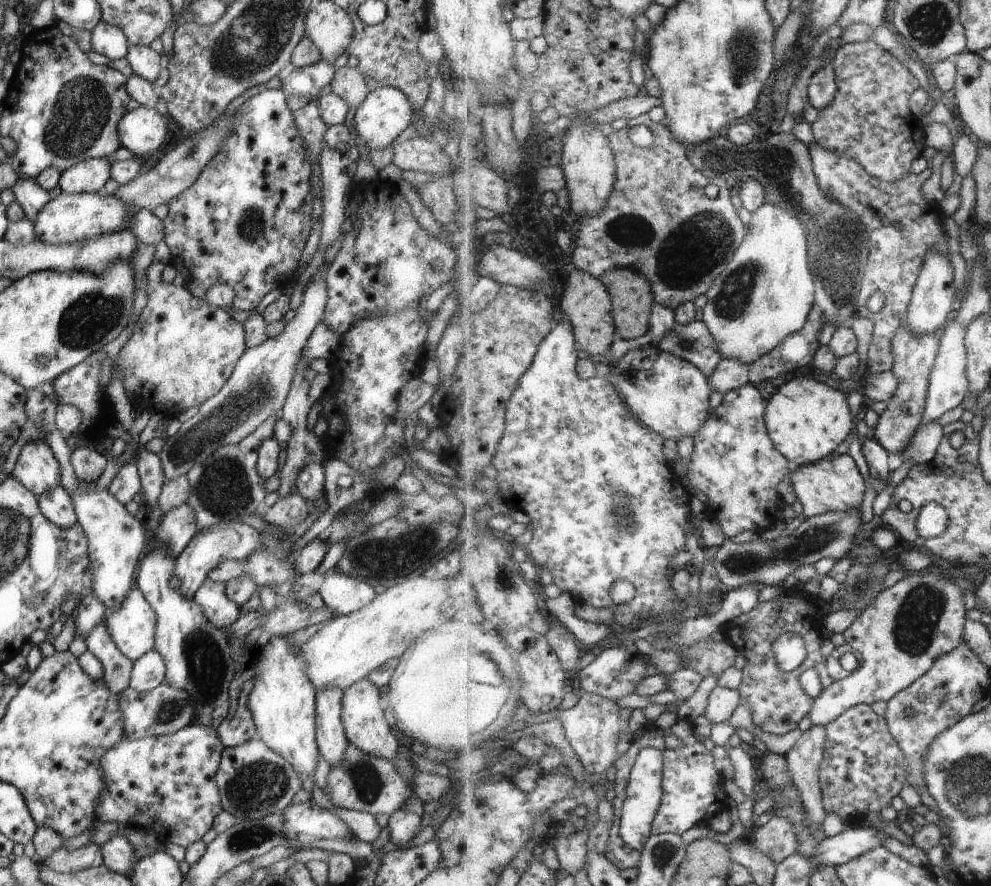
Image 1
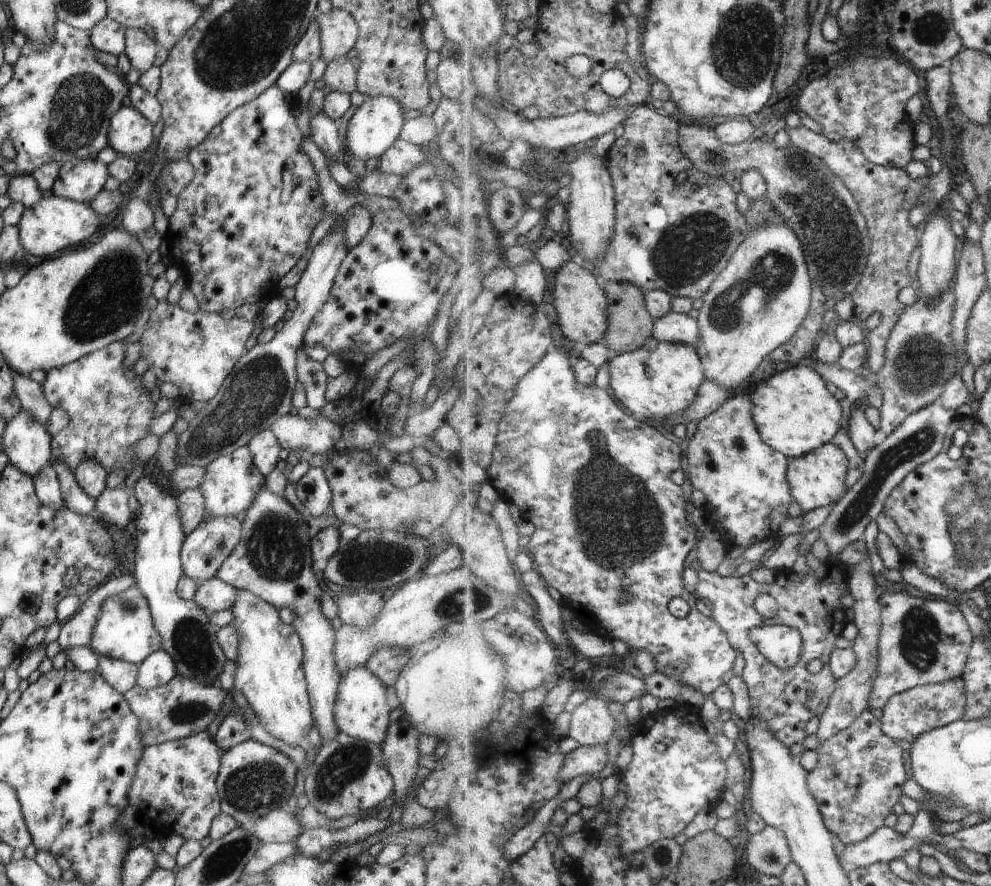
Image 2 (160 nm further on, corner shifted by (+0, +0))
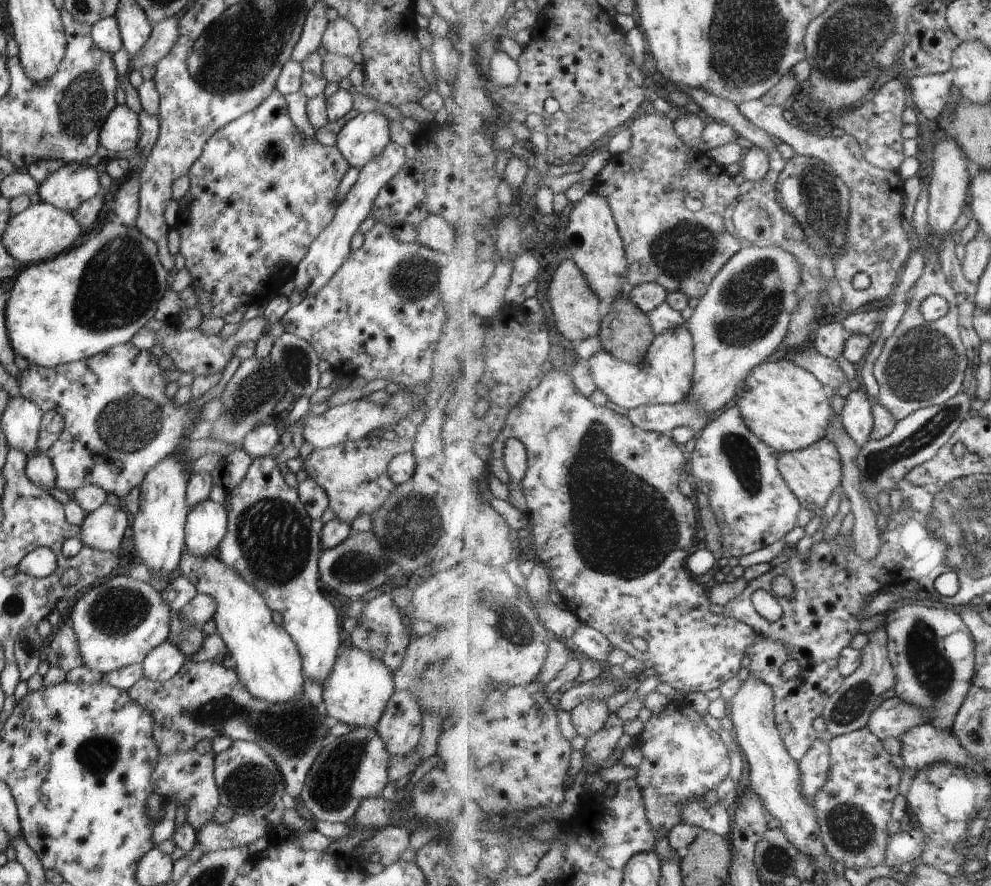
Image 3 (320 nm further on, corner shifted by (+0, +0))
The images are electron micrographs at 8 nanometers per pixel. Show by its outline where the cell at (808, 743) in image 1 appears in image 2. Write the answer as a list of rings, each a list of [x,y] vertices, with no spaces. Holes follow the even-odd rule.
[[[868,557],[854,566],[852,577],[848,582],[850,594],[855,600],[853,609],[855,616],[853,623],[858,628],[858,637],[852,646],[859,662],[855,669],[836,682],[836,693],[832,696],[828,710],[820,717],[815,736],[822,744],[836,736],[839,732],[849,728],[865,710],[869,708],[869,696],[873,690],[873,682],[879,672],[879,632],[881,631],[881,610],[879,610],[879,596],[873,574],[871,574],[871,560]]]

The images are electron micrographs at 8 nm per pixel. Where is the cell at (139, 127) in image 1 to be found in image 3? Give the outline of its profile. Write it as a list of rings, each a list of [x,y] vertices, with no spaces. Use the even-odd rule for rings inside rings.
[[[115,105],[105,117],[98,134],[98,146],[110,153],[135,148],[140,130],[138,116],[126,105]]]

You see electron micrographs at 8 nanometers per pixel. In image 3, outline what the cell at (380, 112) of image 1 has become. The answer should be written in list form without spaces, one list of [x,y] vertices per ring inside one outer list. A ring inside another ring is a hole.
[[[378,111],[359,112],[341,126],[334,146],[349,167],[363,168],[389,144],[390,116]]]

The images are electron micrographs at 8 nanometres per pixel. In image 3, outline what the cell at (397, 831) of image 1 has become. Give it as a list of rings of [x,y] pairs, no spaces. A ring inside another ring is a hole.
[[[409,690],[393,692],[374,730],[388,756],[405,756],[419,742],[422,711]]]

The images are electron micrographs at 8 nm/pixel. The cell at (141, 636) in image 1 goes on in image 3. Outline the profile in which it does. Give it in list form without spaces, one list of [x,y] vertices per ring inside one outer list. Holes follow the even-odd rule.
[[[115,576],[103,584],[91,585],[67,612],[82,658],[81,666],[102,675],[139,664],[170,631],[170,608],[160,597],[160,591],[150,582],[128,576]]]

